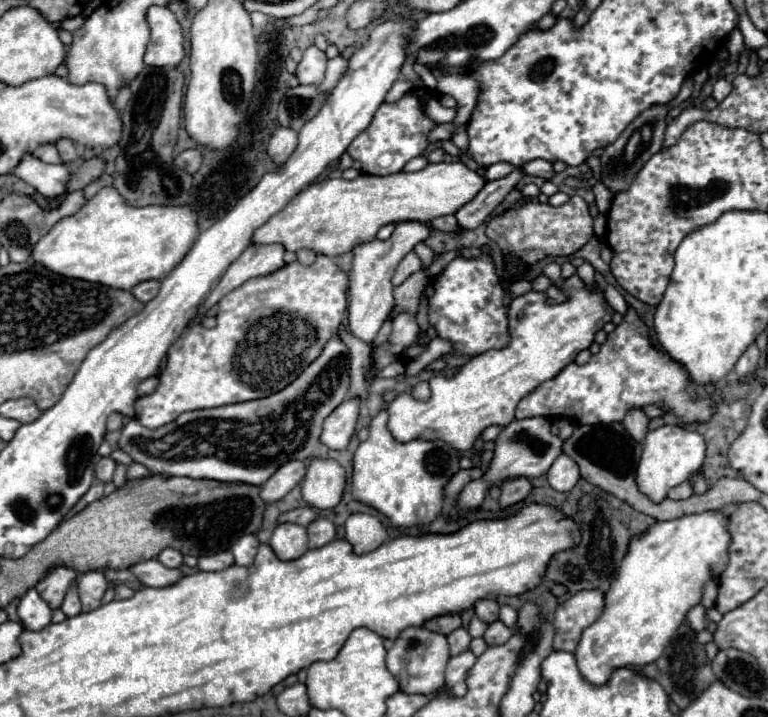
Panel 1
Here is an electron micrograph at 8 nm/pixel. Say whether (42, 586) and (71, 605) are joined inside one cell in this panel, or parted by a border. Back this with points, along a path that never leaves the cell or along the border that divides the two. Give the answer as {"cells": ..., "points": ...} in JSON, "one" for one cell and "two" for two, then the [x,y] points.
{"cells":"two","points":[[61,608],[61,605],[65,600],[65,595],[67,594],[69,587],[71,586],[71,583],[76,578],[78,578]]}

